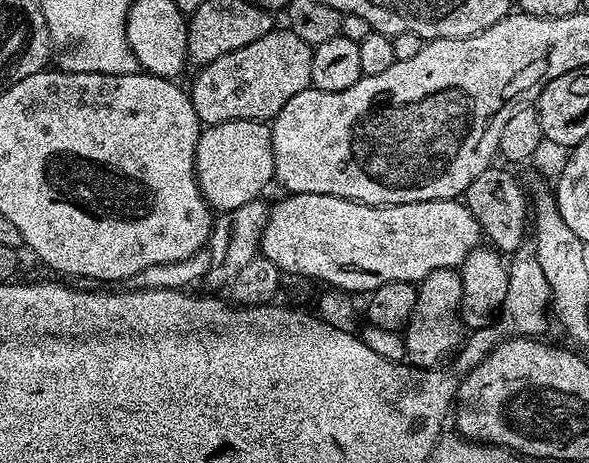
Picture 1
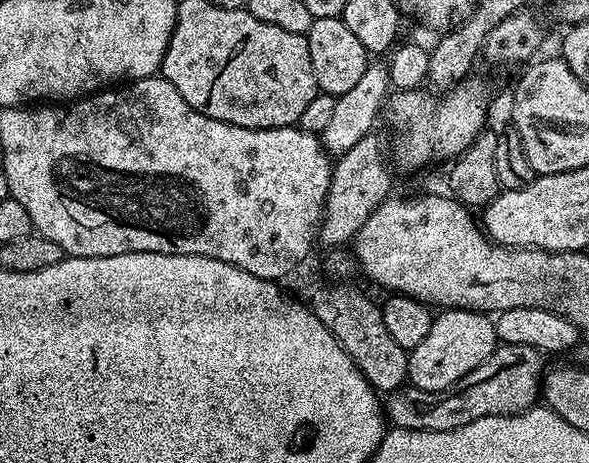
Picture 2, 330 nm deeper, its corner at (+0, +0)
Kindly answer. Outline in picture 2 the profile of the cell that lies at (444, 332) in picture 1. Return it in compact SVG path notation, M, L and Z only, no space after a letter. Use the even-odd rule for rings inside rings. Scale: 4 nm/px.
M461 308L441 311L433 319L426 338L422 338L422 342L409 351L407 383L413 388L445 392L454 386L454 382L458 382L458 378L466 378L470 370L482 366L497 346L496 326L491 315Z

